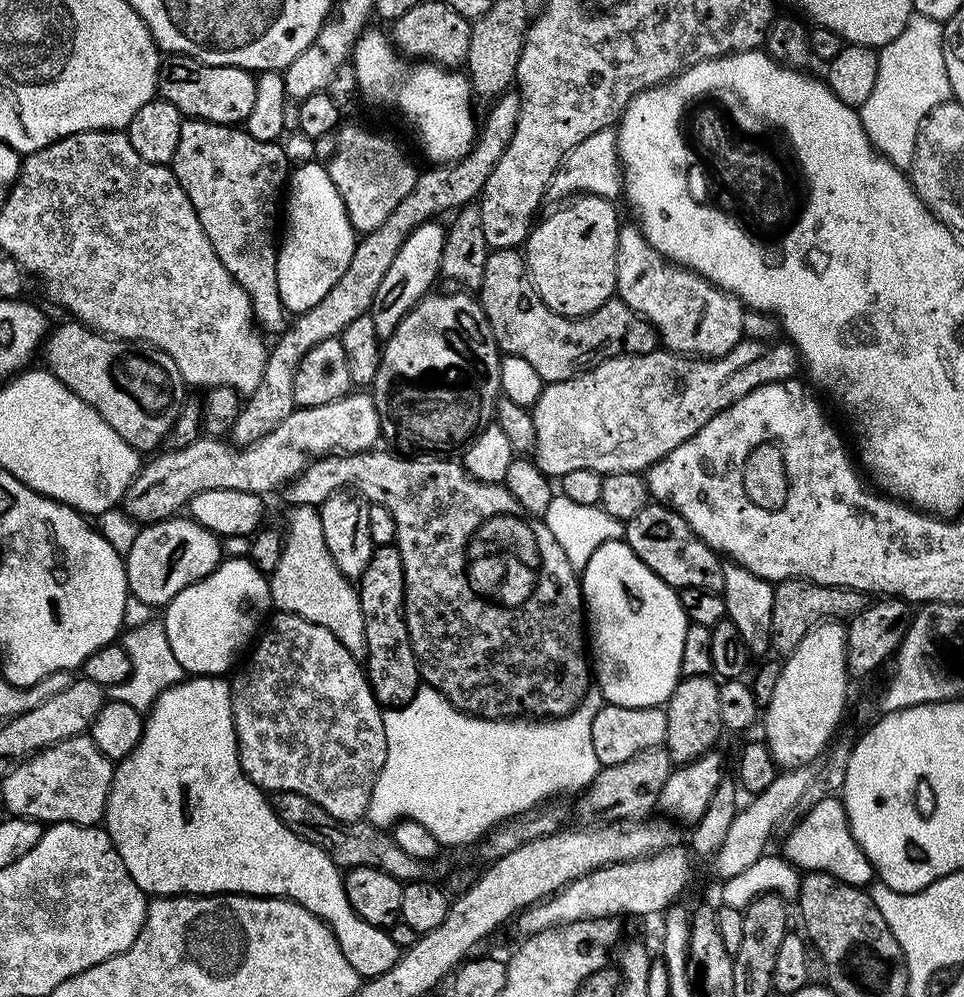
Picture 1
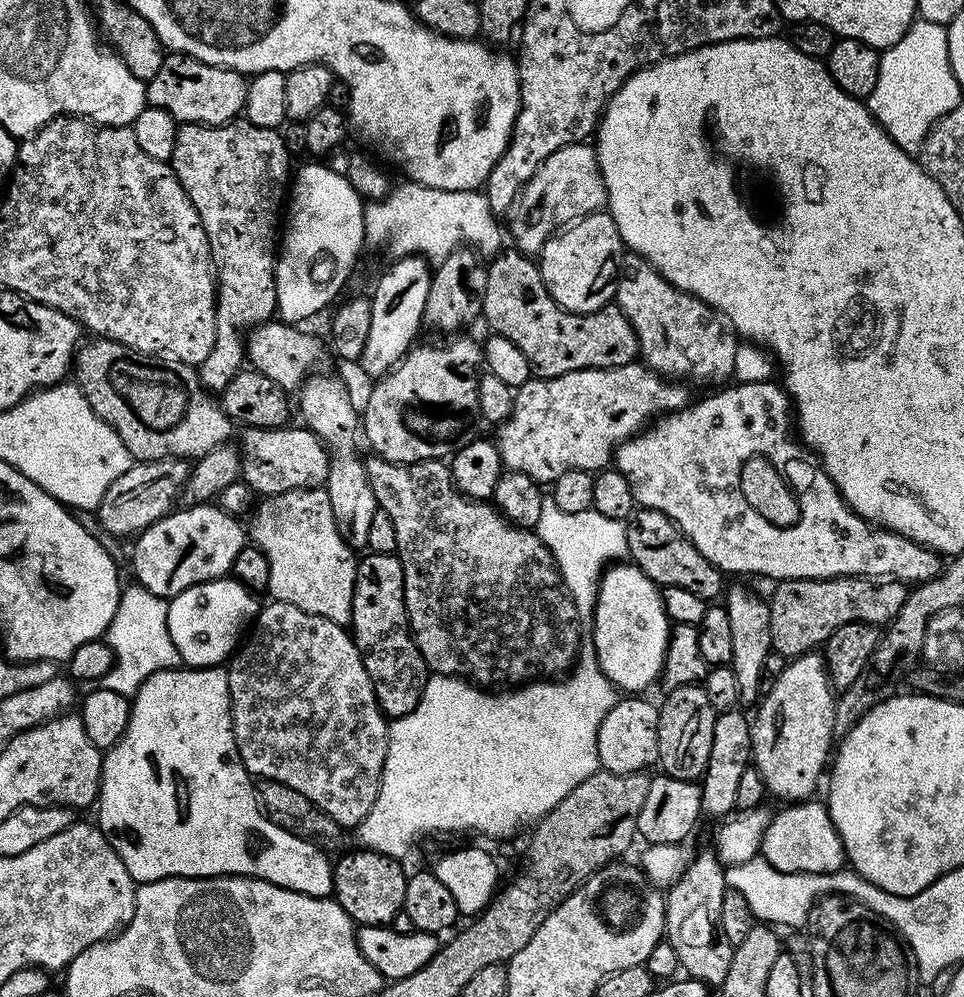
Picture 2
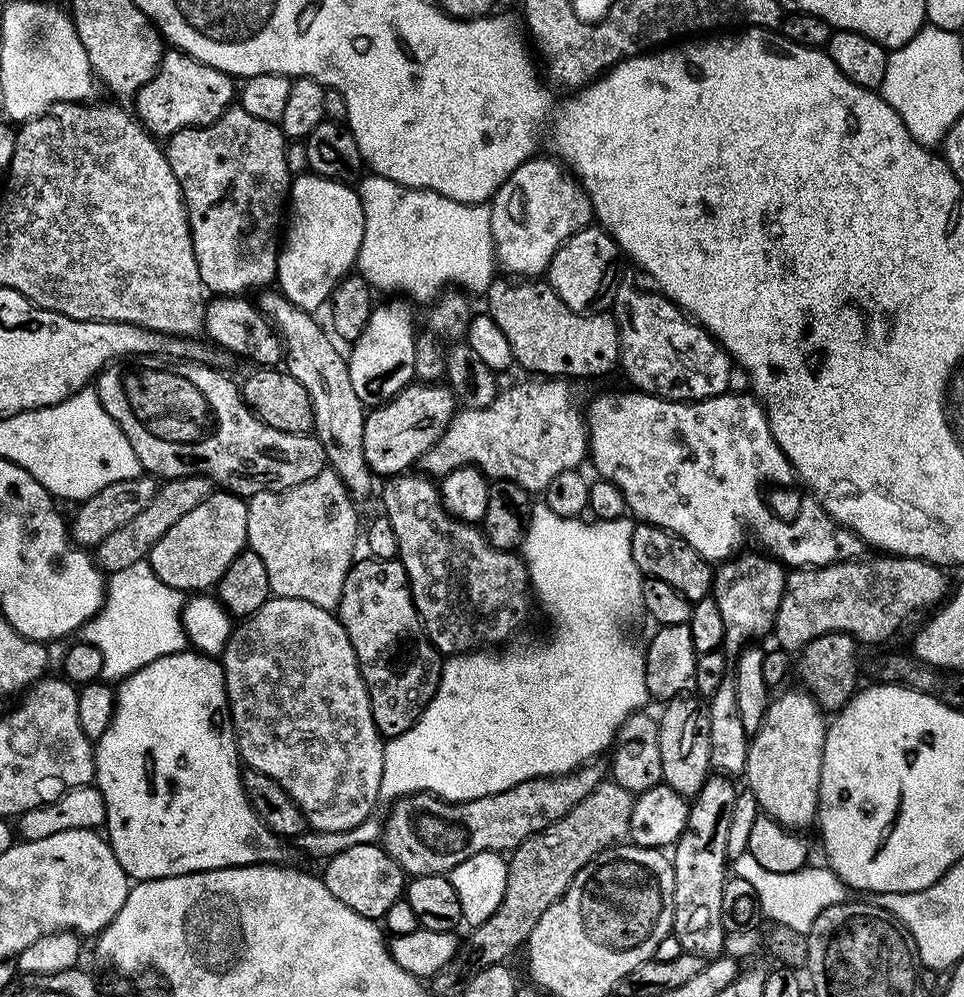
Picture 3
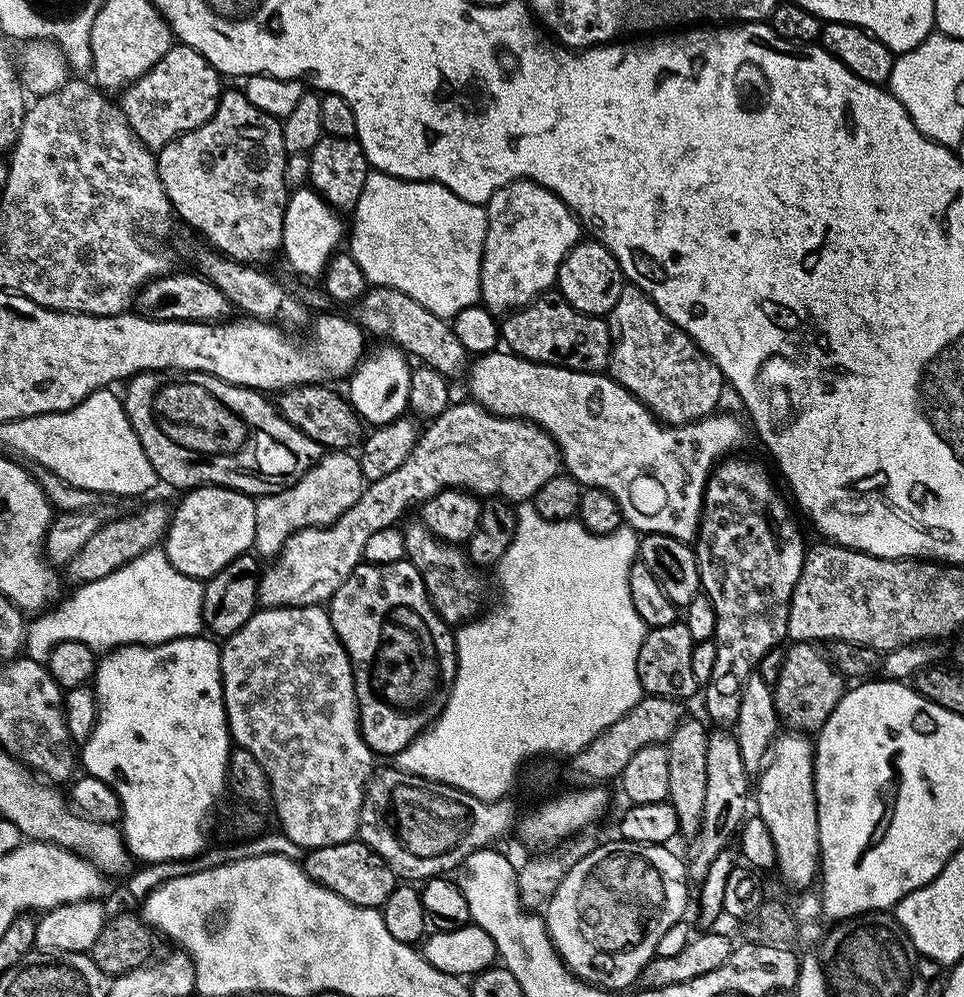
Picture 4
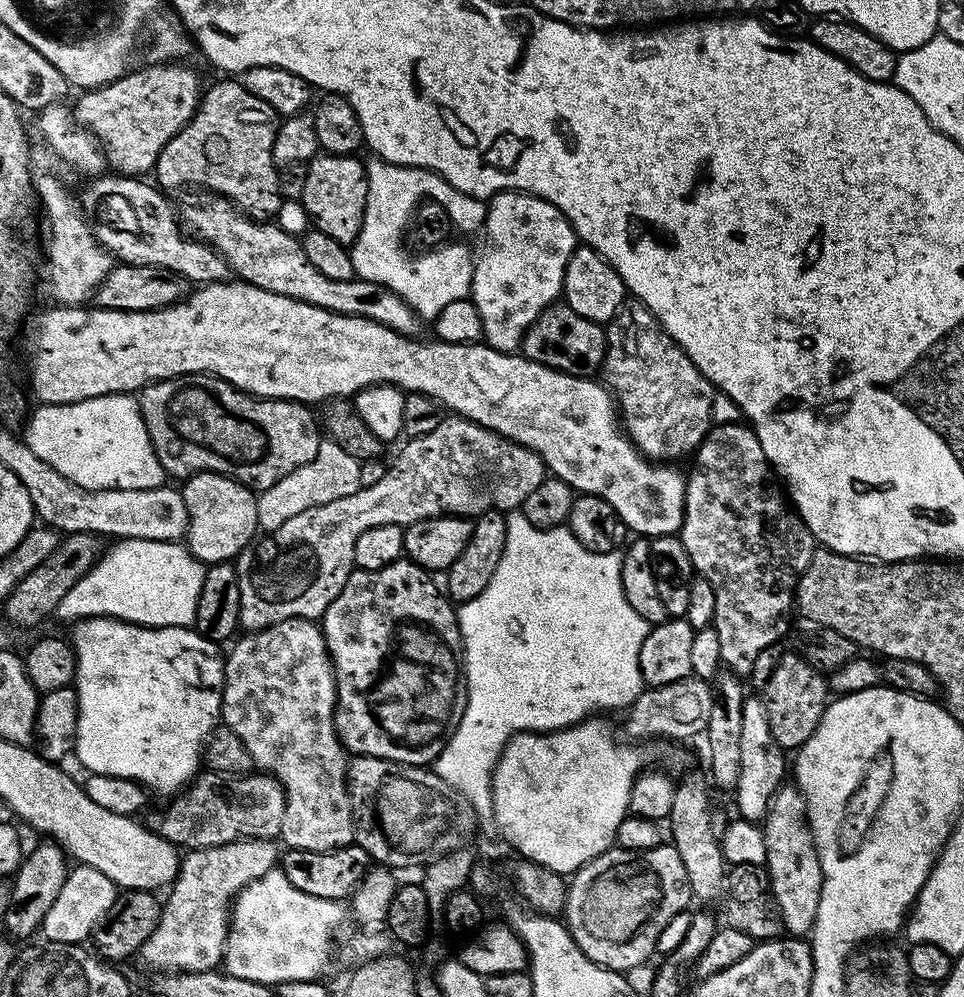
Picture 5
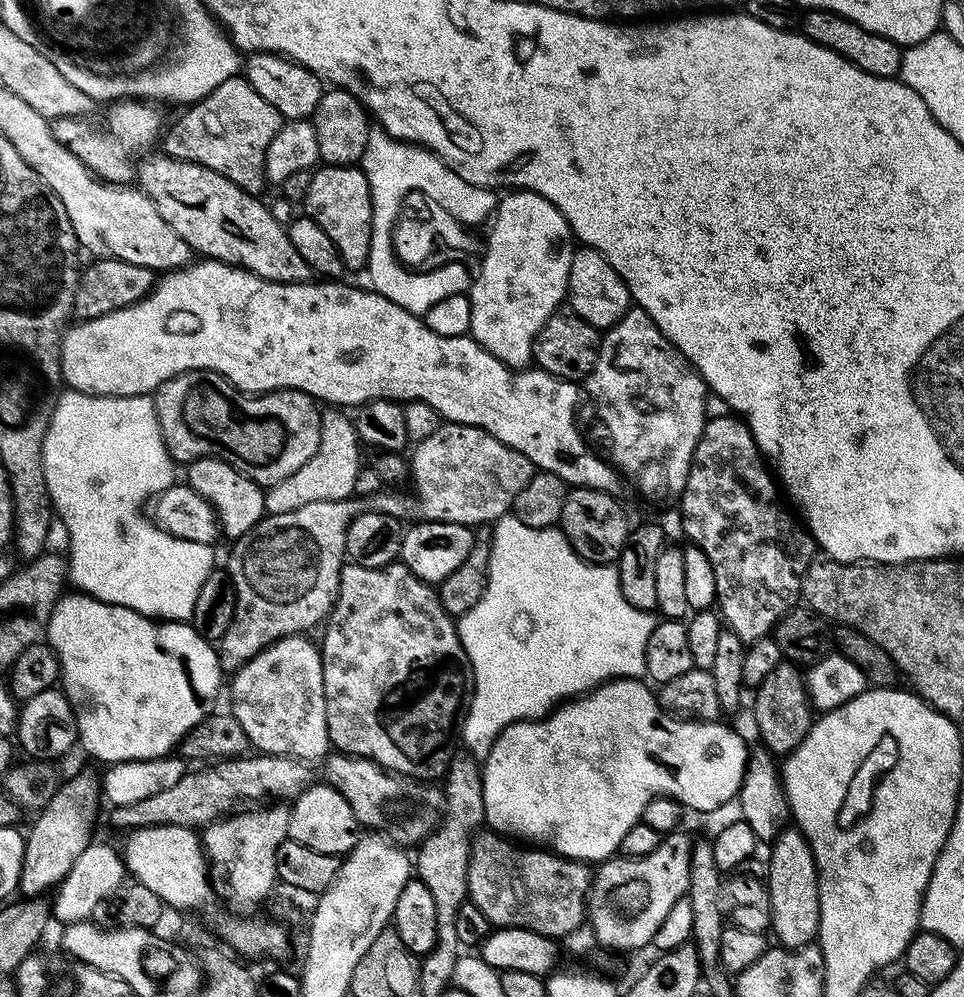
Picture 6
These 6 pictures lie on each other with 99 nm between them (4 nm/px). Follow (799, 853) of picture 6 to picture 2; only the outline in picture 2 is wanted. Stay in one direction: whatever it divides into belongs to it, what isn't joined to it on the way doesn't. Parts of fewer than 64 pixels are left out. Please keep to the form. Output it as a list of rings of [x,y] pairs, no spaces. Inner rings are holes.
[[[815,651],[789,659],[786,670],[771,684],[772,689],[763,693],[755,709],[756,720],[754,716],[751,721],[752,764],[762,774],[765,789],[784,800],[780,802],[803,802],[815,793],[812,791],[820,775],[821,780],[825,775],[834,748],[837,697],[823,655]]]

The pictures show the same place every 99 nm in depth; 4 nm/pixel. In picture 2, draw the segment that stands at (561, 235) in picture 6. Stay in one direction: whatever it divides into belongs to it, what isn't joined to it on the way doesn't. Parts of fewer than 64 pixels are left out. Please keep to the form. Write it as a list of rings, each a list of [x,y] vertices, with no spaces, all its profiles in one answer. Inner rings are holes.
[[[588,142],[562,146],[562,150],[554,150],[554,154],[550,154],[550,158],[546,158],[546,162],[534,170],[534,178],[526,182],[512,205],[506,228],[510,240],[516,243],[513,245],[519,251],[539,254],[544,249],[544,243],[557,232],[576,223],[583,216],[601,211],[607,203],[608,191],[596,161],[595,147]]]

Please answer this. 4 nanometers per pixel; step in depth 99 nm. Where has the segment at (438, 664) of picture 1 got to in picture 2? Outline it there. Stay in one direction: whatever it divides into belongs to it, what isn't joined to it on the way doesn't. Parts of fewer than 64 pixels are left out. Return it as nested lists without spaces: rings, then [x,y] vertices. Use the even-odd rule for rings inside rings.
[[[292,427],[243,429],[240,470],[243,482],[253,493],[261,497],[273,496],[295,488],[318,488],[327,480],[330,459],[328,449],[307,427]],[[372,454],[364,460],[366,474],[372,483],[374,498],[379,511],[390,514],[394,530],[398,534],[395,555],[402,562],[404,575],[404,601],[408,611],[408,627],[416,640],[418,650],[426,662],[429,673],[437,676],[459,676],[467,678],[477,686],[519,686],[537,680],[560,678],[576,663],[580,654],[580,624],[582,618],[576,612],[576,604],[568,595],[560,578],[560,570],[550,550],[540,541],[535,531],[518,528],[505,518],[491,503],[483,500],[472,500],[462,495],[452,481],[452,469],[444,460],[427,460],[413,464],[395,464],[386,462],[386,458]]]

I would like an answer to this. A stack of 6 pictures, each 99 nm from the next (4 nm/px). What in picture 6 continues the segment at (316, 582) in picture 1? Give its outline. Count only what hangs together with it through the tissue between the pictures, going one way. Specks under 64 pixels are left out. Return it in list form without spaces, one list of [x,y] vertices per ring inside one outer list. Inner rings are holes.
[[[328,410],[320,417],[320,441],[318,450],[314,450],[314,458],[302,466],[290,478],[282,478],[282,482],[271,485],[264,494],[264,510],[269,516],[290,514],[290,510],[298,510],[298,506],[306,506],[306,502],[326,502],[327,500],[346,500],[354,493],[354,482],[358,478],[362,467],[360,448],[362,441],[356,433],[356,425],[351,415],[347,416],[344,410]]]

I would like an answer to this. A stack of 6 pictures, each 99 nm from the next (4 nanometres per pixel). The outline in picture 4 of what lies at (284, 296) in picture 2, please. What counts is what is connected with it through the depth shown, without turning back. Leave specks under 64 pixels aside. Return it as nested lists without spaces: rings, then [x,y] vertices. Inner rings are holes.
[[[311,187],[299,188],[289,195],[282,226],[282,256],[298,275],[323,277],[324,267],[341,247],[340,239],[346,236],[346,224],[340,220],[343,220],[341,213],[331,208]]]

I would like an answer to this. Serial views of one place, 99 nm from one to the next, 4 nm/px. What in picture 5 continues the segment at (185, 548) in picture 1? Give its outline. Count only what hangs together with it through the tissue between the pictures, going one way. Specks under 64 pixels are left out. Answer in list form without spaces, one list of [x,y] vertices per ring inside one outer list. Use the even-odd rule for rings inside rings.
[[[215,471],[199,472],[188,477],[183,481],[182,491],[188,515],[188,551],[205,566],[235,561],[258,532],[257,493],[246,485],[239,484],[237,480]]]

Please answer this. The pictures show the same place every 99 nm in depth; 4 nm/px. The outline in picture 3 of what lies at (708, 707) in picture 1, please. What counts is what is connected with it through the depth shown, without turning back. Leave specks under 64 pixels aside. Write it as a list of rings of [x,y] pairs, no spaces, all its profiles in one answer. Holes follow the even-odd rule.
[[[695,695],[679,696],[663,705],[664,713],[659,713],[658,746],[662,750],[663,783],[668,784],[685,798],[693,798],[708,780],[710,762],[710,718],[703,699]]]

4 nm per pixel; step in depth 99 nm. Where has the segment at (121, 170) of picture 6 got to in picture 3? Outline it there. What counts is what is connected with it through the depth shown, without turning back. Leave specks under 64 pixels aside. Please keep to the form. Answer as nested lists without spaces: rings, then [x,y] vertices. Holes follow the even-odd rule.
[[[168,50],[154,78],[136,92],[134,103],[134,115],[145,130],[153,137],[167,138],[183,128],[213,124],[226,109],[233,107],[234,80],[227,72],[203,64],[185,52]]]

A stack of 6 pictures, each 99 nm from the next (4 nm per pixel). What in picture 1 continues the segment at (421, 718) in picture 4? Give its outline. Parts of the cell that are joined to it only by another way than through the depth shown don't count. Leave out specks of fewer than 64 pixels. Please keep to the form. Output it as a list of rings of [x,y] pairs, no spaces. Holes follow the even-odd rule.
[[[394,546],[377,547],[366,570],[358,577],[358,591],[366,626],[366,671],[372,693],[381,709],[401,708],[414,698],[422,681],[404,621],[404,571],[399,550]]]

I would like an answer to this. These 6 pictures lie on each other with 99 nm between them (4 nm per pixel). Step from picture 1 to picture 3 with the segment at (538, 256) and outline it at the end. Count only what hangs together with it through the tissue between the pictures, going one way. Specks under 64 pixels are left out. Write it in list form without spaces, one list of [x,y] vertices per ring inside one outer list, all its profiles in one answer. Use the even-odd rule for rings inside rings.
[[[599,226],[583,228],[574,234],[554,254],[546,273],[547,283],[575,312],[603,312],[611,309],[622,283],[620,277],[622,253],[616,240]]]

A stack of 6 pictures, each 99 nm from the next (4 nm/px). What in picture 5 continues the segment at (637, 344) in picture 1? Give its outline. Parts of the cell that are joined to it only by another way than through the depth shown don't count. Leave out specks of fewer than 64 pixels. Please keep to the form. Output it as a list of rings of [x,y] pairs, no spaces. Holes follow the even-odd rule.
[[[557,302],[546,306],[542,314],[534,318],[524,335],[522,354],[527,360],[533,360],[547,368],[571,376],[592,378],[603,369],[607,345],[605,329],[597,321],[582,318],[582,314],[578,314],[569,304]]]

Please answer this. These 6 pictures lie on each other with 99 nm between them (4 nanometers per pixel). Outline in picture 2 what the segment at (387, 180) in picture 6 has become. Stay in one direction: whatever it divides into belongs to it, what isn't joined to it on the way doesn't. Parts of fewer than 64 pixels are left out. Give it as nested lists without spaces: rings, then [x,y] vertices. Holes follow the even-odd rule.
[[[403,183],[365,207],[364,243],[369,249],[388,248],[392,258],[423,258],[428,262],[445,260],[461,246],[479,252],[484,258],[491,258],[501,251],[503,244],[500,243],[506,236],[483,191],[442,190]]]

